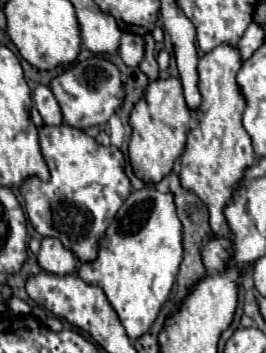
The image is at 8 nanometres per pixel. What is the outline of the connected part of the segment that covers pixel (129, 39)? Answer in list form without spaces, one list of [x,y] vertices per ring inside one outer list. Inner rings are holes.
[[[123,34],[119,54],[127,66],[137,66],[143,60],[143,38],[137,34]]]

